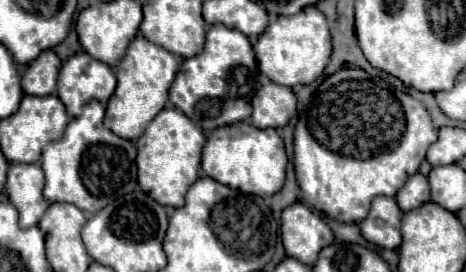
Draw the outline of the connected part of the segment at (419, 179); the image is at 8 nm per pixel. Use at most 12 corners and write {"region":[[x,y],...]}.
{"region":[[413,174],[397,192],[397,204],[409,212],[431,200],[429,182]]}

